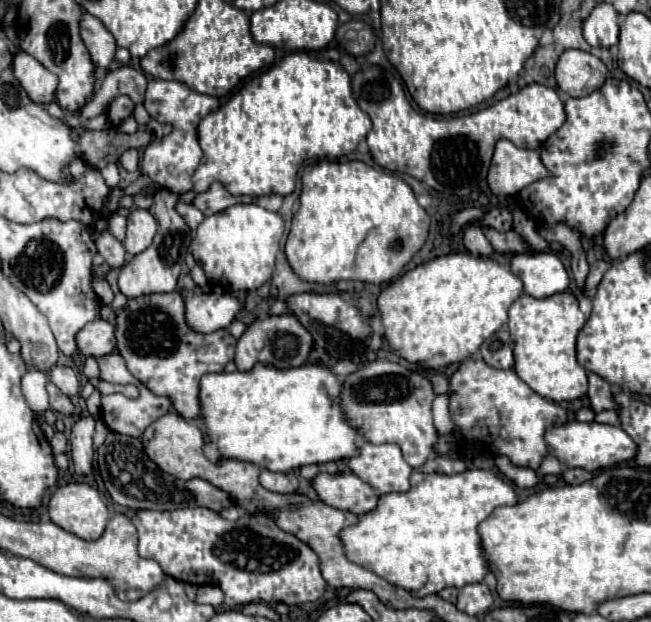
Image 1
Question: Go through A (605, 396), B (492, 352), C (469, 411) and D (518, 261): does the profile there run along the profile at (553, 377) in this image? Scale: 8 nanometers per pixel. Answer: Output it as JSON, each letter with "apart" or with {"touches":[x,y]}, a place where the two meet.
{"A":{"touches":[588,385]},"B":{"touches":[512,347]},"C":{"touches":[533,389]},"D":{"touches":[545,296]}}

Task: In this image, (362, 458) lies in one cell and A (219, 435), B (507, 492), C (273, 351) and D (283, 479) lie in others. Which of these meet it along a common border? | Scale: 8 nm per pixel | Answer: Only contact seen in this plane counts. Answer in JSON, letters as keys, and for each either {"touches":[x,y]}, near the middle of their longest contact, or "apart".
{"A":{"touches":[357,450]},"B":{"touches":[400,491]},"C":"apart","D":"apart"}

